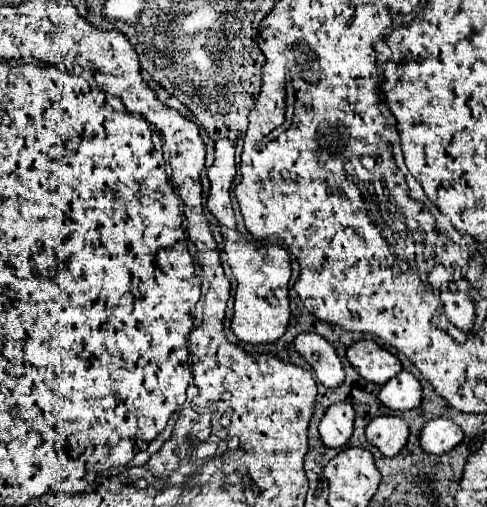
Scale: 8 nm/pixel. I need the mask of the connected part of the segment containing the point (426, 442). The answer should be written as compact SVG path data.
M432 419L420 431L420 447L426 453L442 455L462 441L462 429L450 419Z

